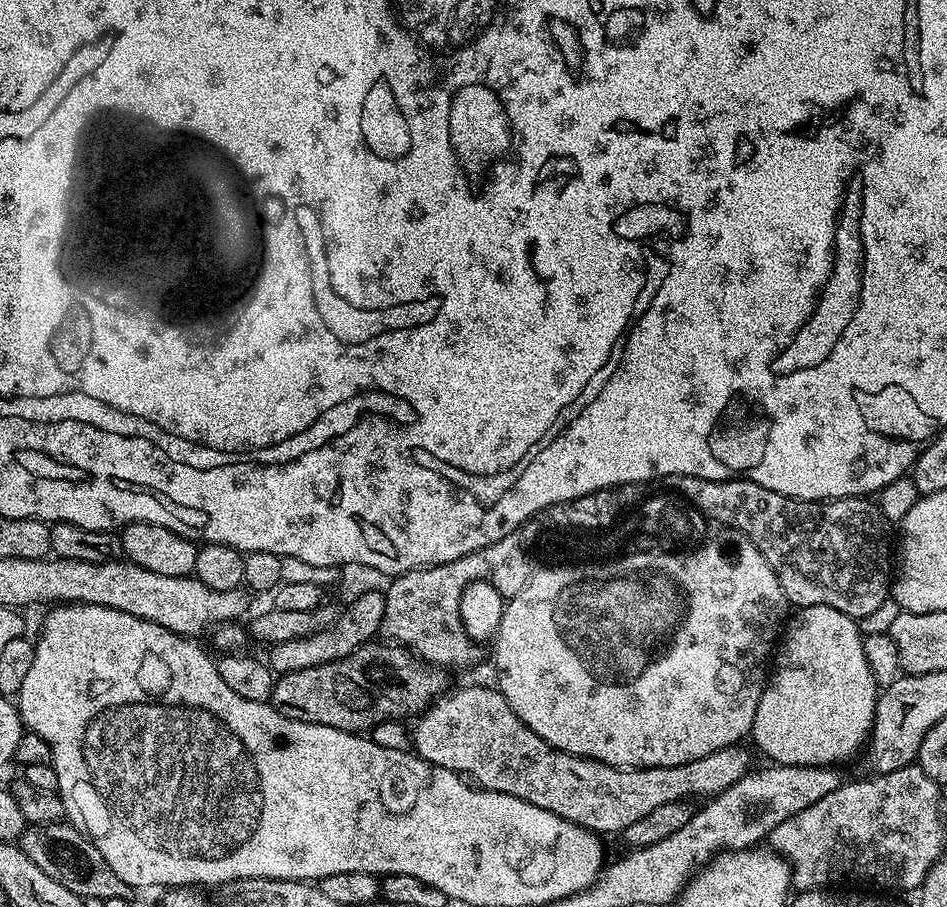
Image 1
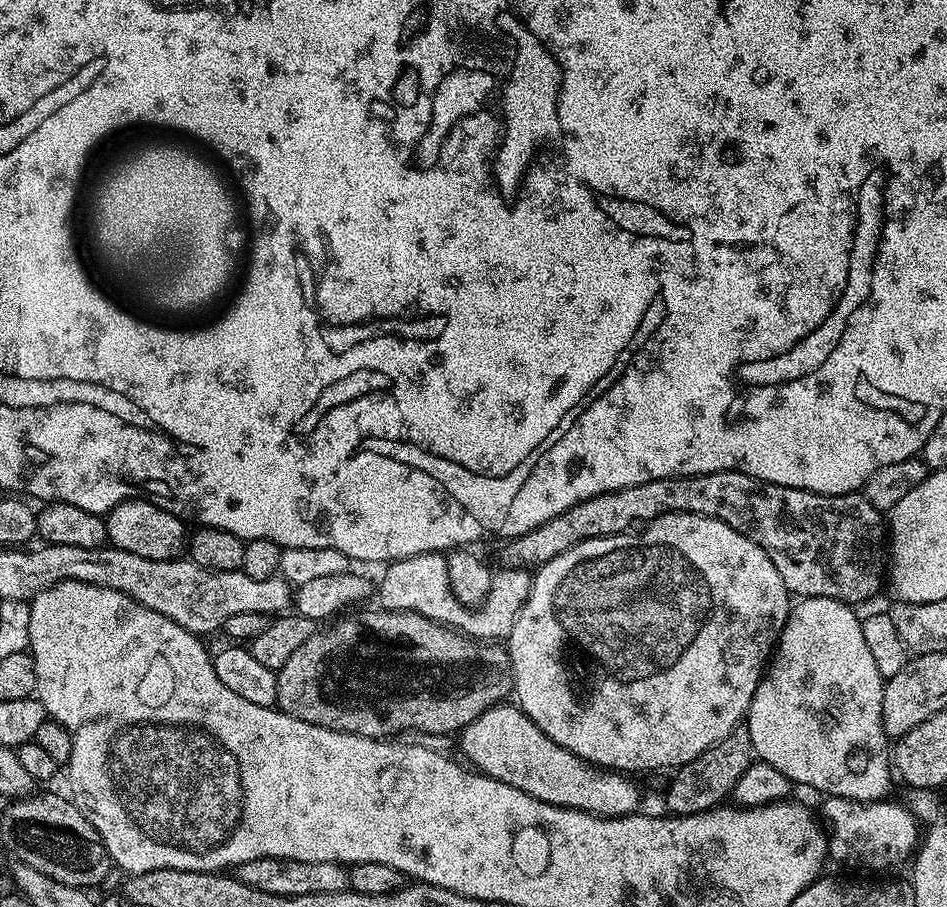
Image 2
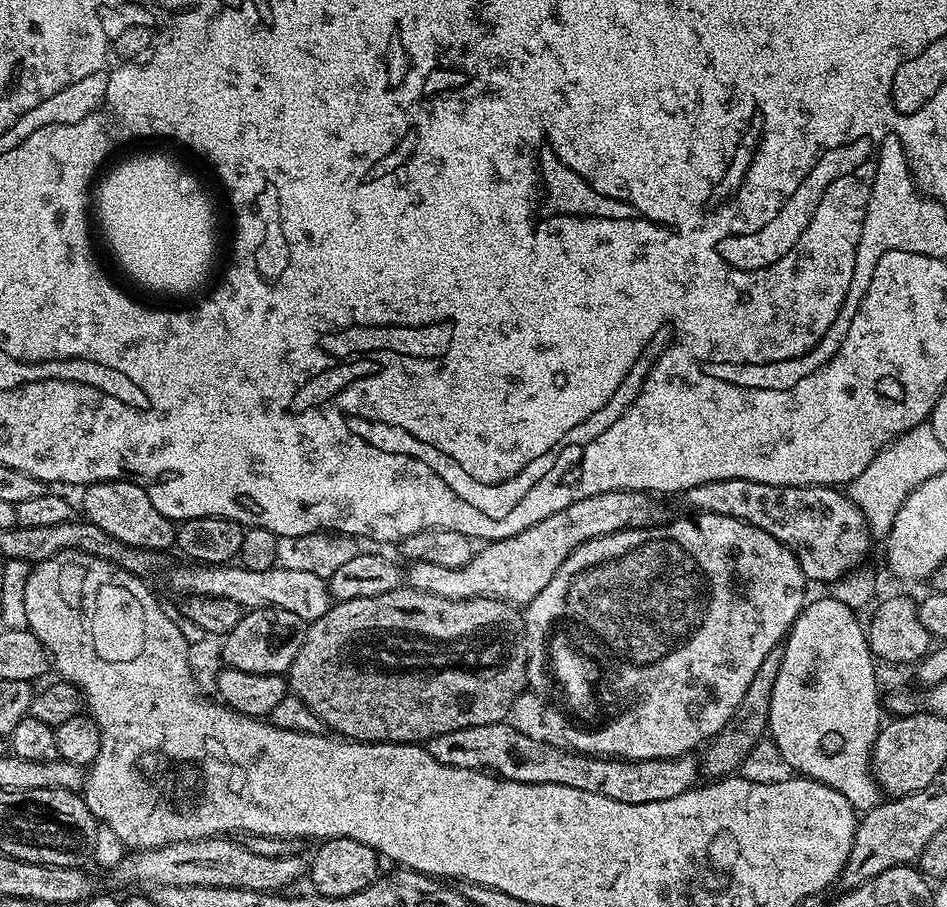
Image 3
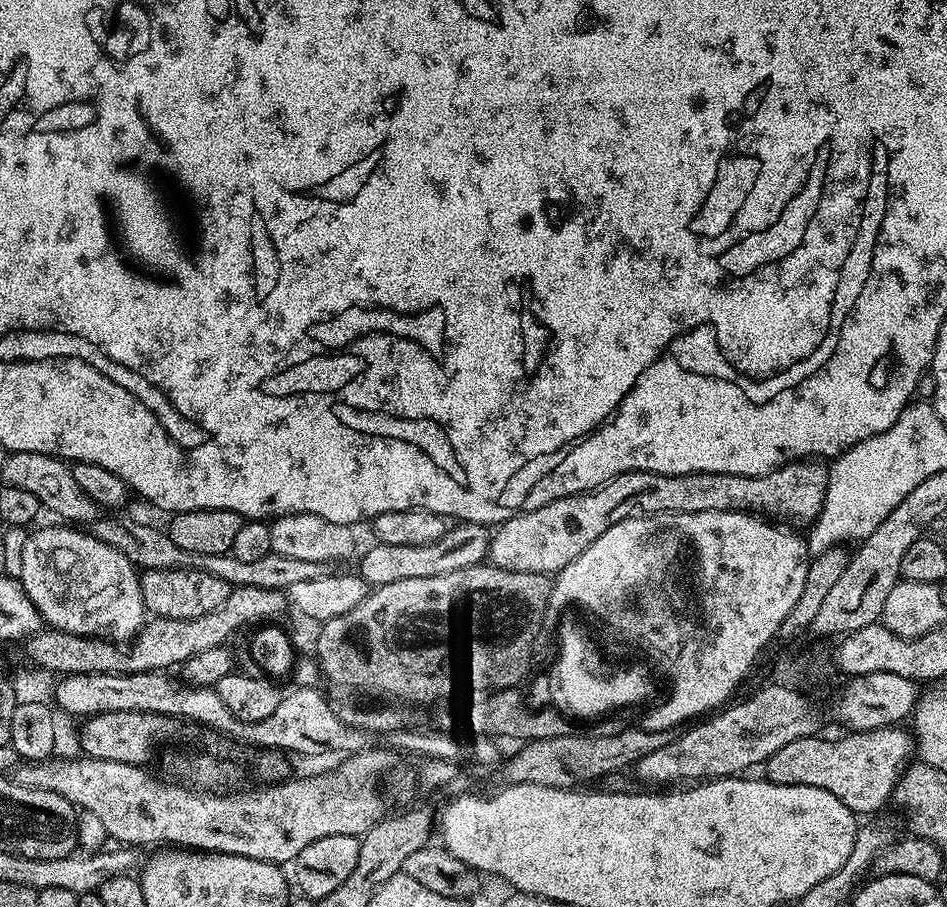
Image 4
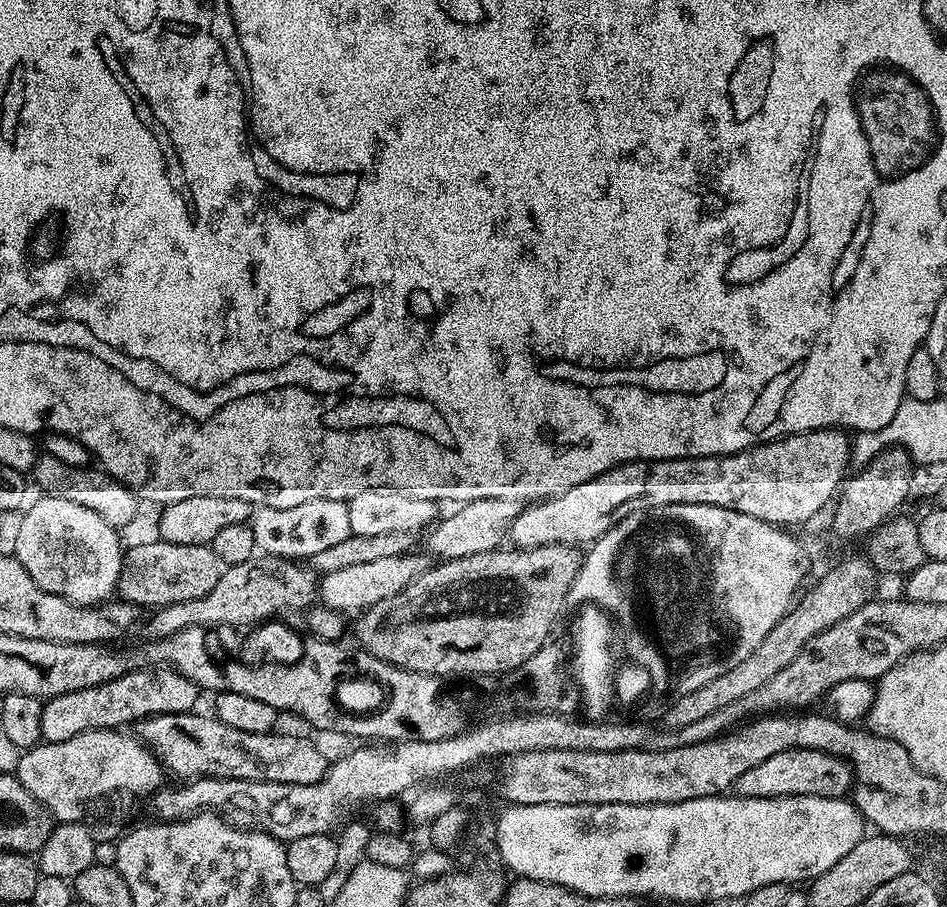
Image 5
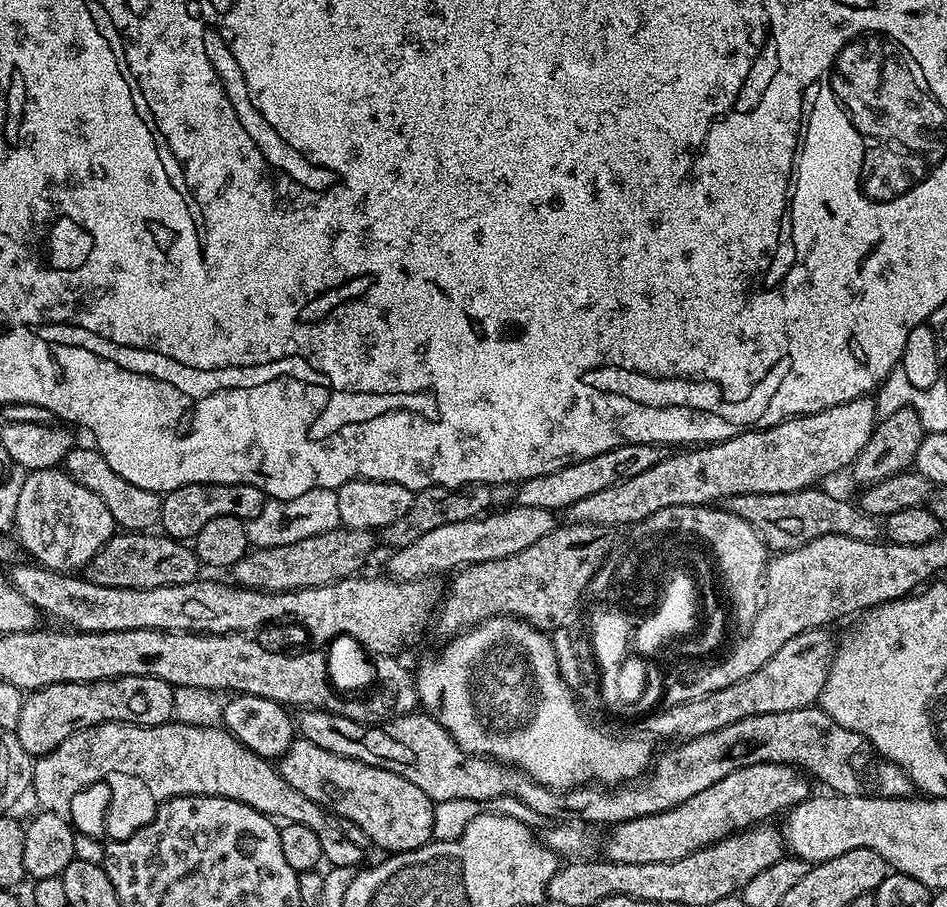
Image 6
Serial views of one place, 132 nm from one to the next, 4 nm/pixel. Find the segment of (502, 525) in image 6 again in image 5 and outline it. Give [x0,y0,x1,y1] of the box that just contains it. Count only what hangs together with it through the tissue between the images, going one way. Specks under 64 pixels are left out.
[318,554,430,614]

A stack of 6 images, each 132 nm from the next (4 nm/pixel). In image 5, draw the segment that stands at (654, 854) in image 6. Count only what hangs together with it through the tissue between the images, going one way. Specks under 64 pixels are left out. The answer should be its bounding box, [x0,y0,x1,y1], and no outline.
[734,750,854,800]

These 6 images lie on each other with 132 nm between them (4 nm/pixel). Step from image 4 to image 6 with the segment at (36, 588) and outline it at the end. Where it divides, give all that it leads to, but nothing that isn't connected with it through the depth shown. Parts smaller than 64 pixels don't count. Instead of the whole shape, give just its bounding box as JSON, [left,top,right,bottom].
[15,467,117,574]

